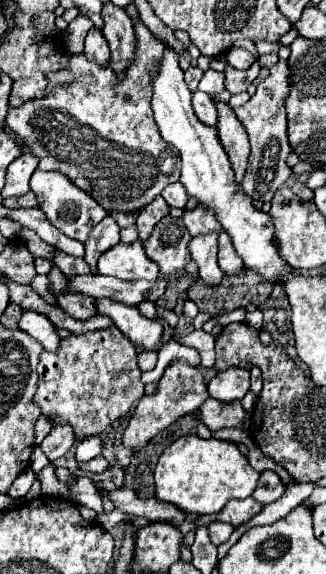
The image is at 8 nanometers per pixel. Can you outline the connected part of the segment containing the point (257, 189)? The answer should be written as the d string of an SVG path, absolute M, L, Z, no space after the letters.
M279 60L275 66L271 66L269 78L265 78L257 86L255 96L251 96L247 104L233 108L239 122L243 122L251 142L247 174L243 178L241 188L255 202L269 202L275 190L291 176L290 167L285 164L287 154L293 151L290 144L287 144L287 118L285 118L287 96L289 96L289 64L285 60Z

